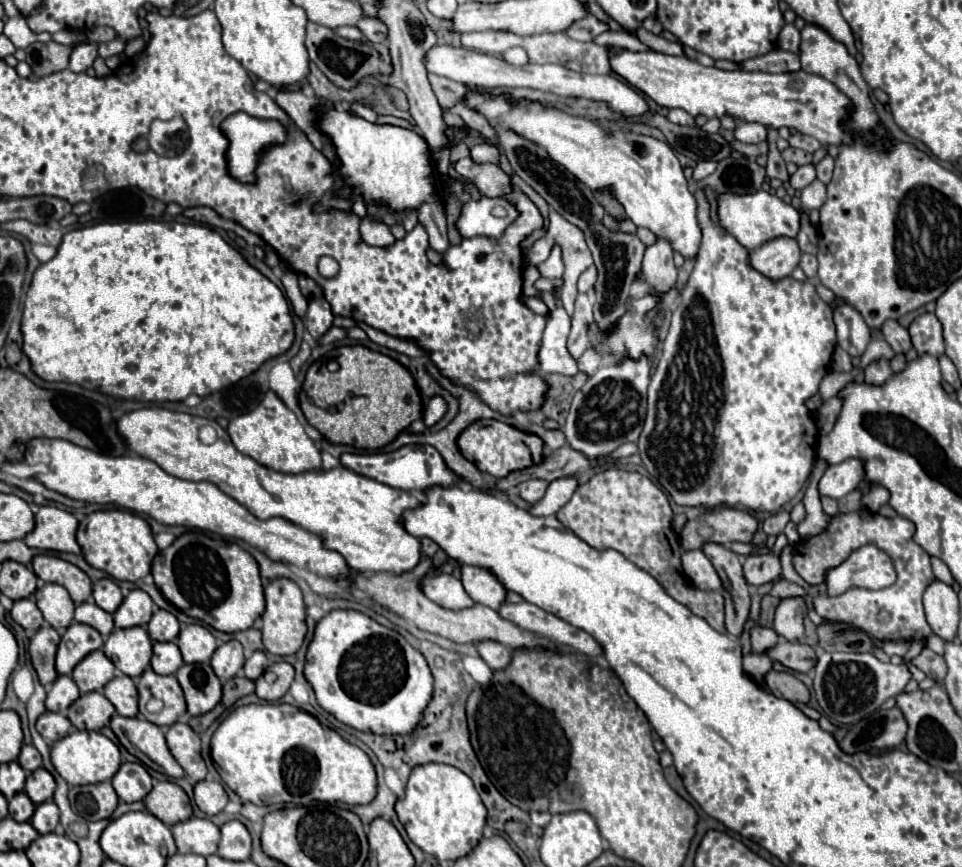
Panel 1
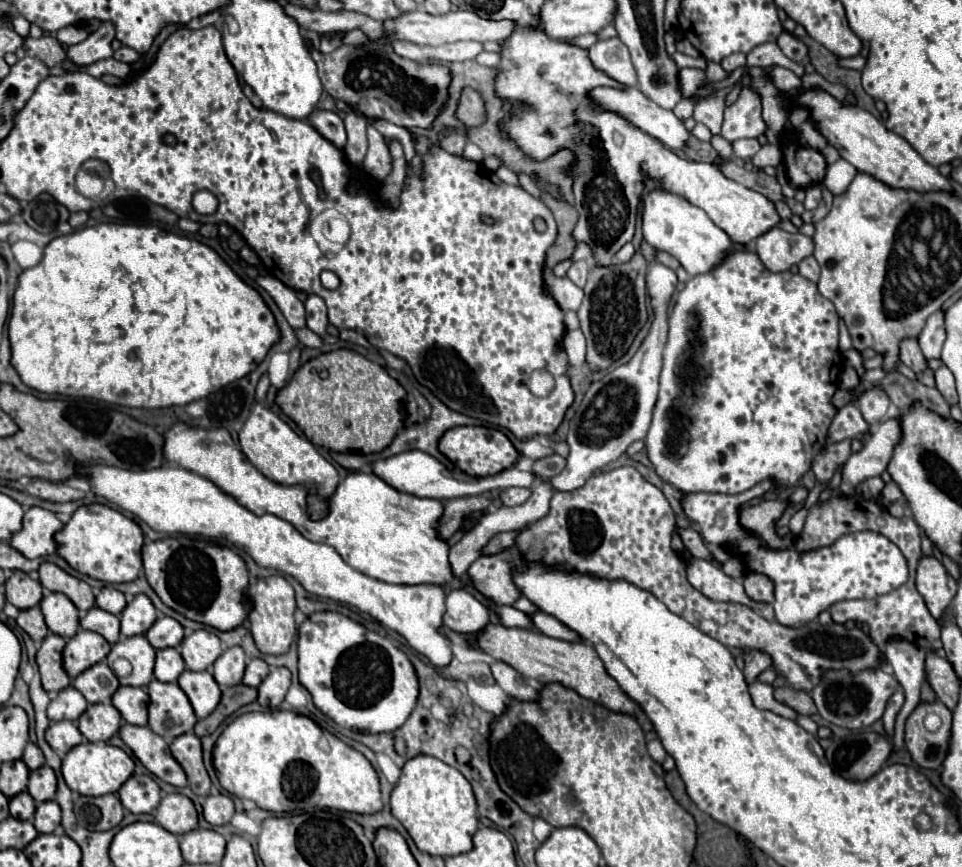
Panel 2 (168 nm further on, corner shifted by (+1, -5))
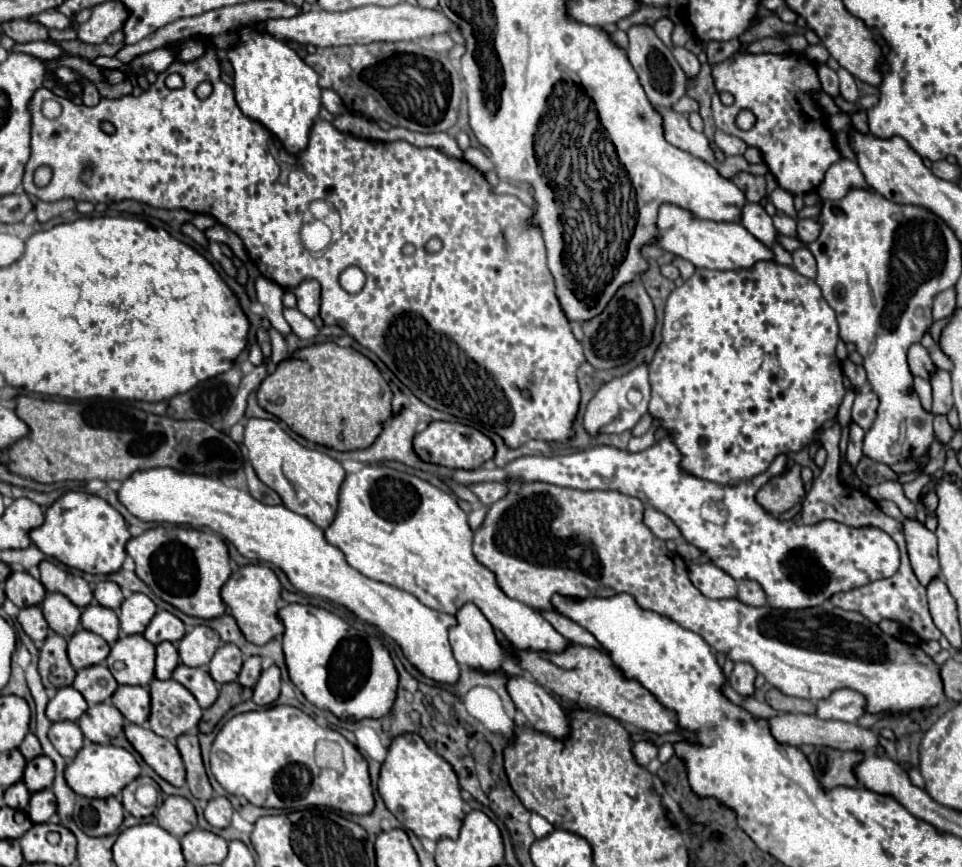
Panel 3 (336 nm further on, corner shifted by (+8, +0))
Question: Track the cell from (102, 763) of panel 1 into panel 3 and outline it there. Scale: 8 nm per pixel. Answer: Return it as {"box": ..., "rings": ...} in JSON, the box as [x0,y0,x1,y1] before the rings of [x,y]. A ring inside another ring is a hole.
{"box":[66,742,142,798],"rings":[[[86,742],[84,748],[74,758],[74,762],[66,766],[66,782],[80,796],[110,798],[110,796],[118,796],[126,784],[130,784],[140,776],[140,772],[142,772],[140,764],[128,750],[118,746]]]}

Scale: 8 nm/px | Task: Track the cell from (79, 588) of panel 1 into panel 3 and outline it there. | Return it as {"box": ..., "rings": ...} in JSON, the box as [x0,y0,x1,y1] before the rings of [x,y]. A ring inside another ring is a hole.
{"box":[40,560,92,608],"rings":[[[48,560],[40,562],[40,582],[44,584],[44,588],[48,592],[58,592],[64,594],[70,602],[74,602],[78,608],[86,608],[92,602],[92,590],[88,586],[88,582],[78,576],[72,574]]]}

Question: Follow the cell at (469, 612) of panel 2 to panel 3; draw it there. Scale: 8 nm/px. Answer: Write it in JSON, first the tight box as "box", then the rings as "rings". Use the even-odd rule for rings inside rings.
{"box":[450,604,508,674],"rings":[[[464,604],[458,614],[456,614],[458,626],[450,628],[450,646],[454,652],[454,658],[458,660],[460,666],[468,666],[476,672],[484,674],[494,674],[502,670],[502,662],[508,658],[504,648],[500,646],[492,624],[486,620],[486,616],[474,606],[474,604]]]}

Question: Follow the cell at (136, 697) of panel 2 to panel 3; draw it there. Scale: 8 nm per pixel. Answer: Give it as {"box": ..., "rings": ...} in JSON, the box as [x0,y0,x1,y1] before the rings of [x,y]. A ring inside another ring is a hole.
{"box":[112,686,150,724],"rings":[[[120,686],[112,696],[112,704],[134,724],[144,724],[150,716],[150,694],[142,686]]]}

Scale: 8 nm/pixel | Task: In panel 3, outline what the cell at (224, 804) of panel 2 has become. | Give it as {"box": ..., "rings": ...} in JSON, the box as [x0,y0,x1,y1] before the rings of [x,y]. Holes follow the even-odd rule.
{"box":[204,796,232,828],"rings":[[[218,796],[218,798],[212,798],[204,810],[204,818],[210,826],[214,828],[226,828],[230,826],[230,820],[232,820],[232,804],[228,802],[228,798],[224,796]]]}

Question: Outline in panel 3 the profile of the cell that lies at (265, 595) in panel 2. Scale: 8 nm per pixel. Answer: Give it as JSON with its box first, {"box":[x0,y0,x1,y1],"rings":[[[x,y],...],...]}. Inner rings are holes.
{"box":[220,564,284,644],"rings":[[[246,564],[242,568],[238,568],[236,572],[232,572],[232,576],[228,578],[228,582],[222,586],[220,592],[226,608],[230,610],[230,614],[236,618],[244,638],[252,644],[266,644],[276,636],[282,636],[284,626],[278,620],[278,604],[280,604],[280,582],[276,578],[276,574],[272,572],[272,568],[264,566],[264,564]]]}

